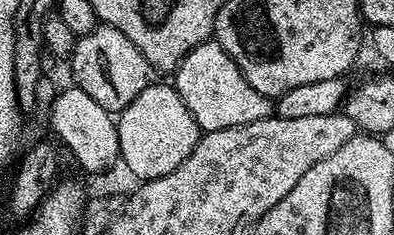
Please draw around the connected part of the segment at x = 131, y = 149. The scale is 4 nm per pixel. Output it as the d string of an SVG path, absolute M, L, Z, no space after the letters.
M152 84L146 86L123 110L118 111L119 139L121 140L121 152L119 153L122 165L127 165L127 170L135 180L160 178L177 164L181 164L193 152L198 144L201 131L197 120L185 108L185 100L175 91L174 85L158 86Z

